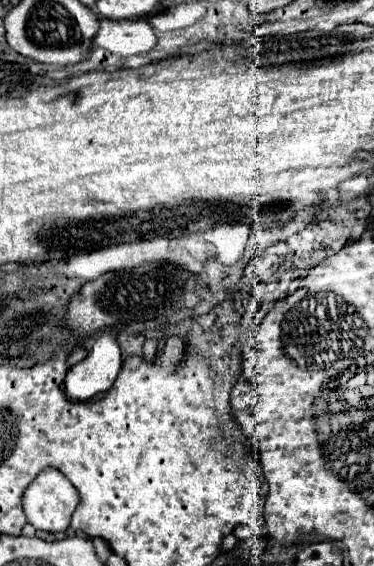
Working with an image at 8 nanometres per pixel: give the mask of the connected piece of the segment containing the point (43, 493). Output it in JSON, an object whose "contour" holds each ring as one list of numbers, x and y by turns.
{"contour":[[53,467,43,469,35,477,35,481,25,489,25,495,23,495,23,511,27,515,27,521,35,529,43,529,43,531,51,531,51,533,65,531,69,527,71,515,73,515,77,503,79,503,77,489,65,475,61,475,61,471,57,471]]}

